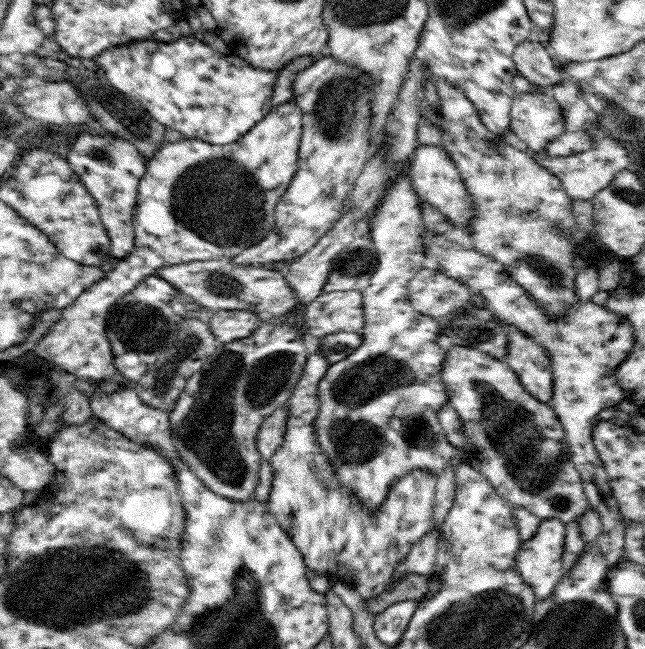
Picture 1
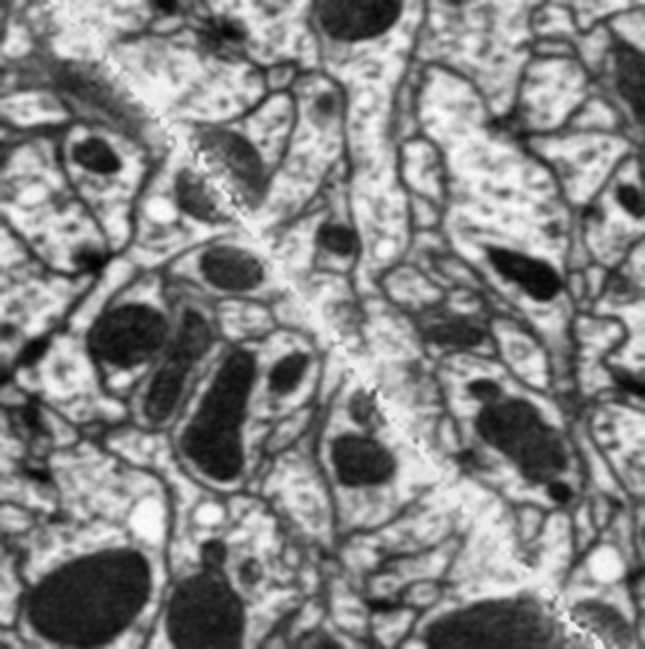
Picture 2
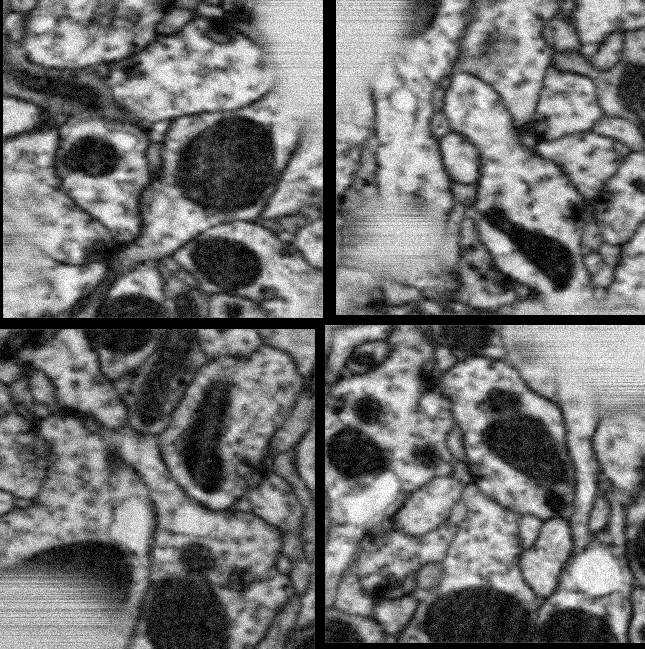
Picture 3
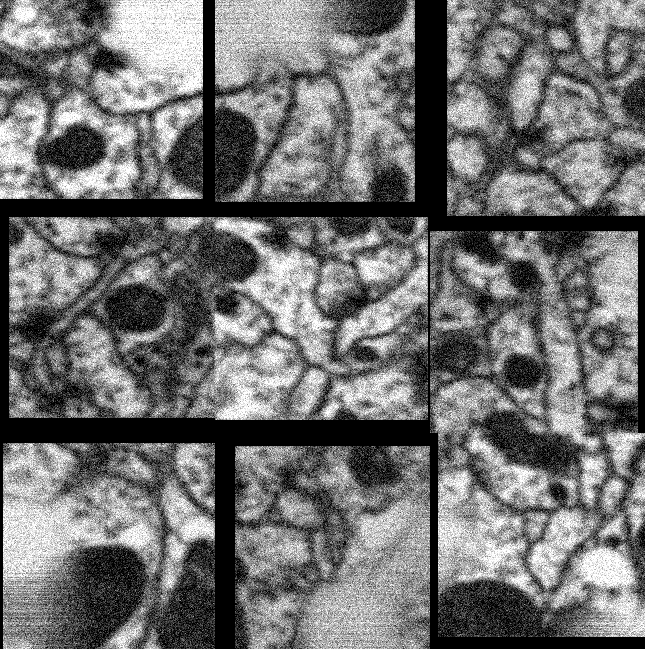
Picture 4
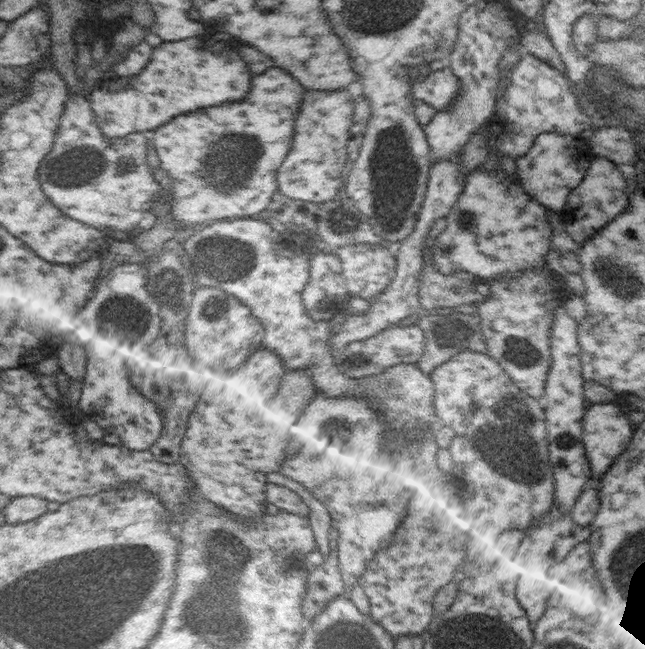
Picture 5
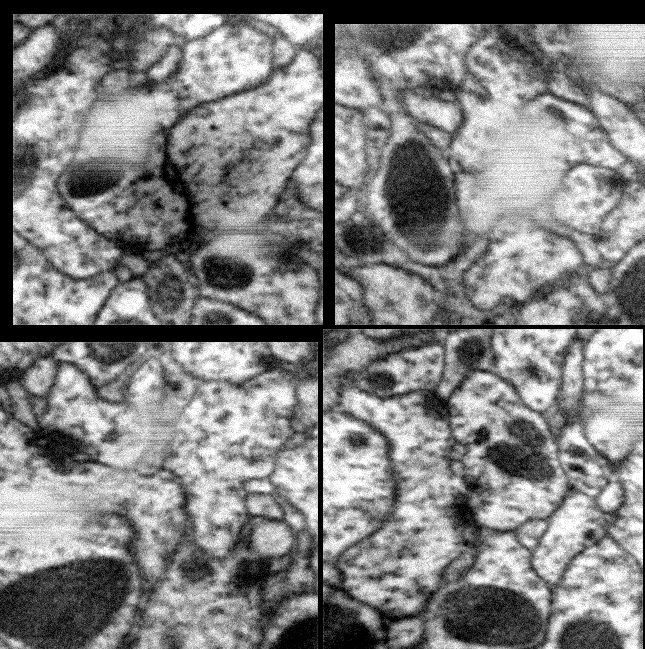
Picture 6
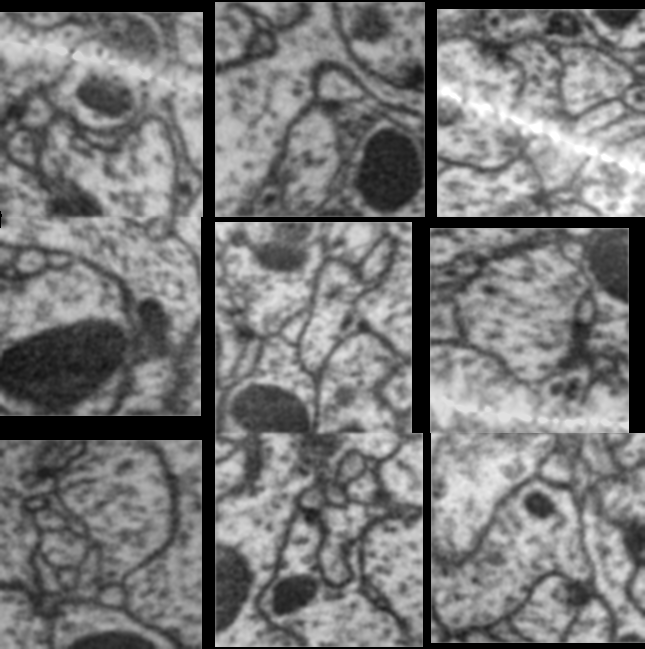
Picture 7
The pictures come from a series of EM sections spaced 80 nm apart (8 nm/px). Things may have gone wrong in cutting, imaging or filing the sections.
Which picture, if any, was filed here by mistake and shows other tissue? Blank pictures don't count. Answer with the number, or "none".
none

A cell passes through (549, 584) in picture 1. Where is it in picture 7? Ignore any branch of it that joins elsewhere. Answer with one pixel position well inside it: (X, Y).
(332, 319)

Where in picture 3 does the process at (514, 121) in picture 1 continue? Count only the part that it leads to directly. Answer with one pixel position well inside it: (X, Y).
(568, 103)

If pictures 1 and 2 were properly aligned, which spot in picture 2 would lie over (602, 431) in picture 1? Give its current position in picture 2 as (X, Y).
(601, 415)

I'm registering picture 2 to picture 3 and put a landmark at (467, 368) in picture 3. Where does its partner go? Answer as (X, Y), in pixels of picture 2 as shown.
(453, 361)

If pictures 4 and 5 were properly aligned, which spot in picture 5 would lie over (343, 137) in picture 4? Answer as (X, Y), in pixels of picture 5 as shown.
(356, 140)

